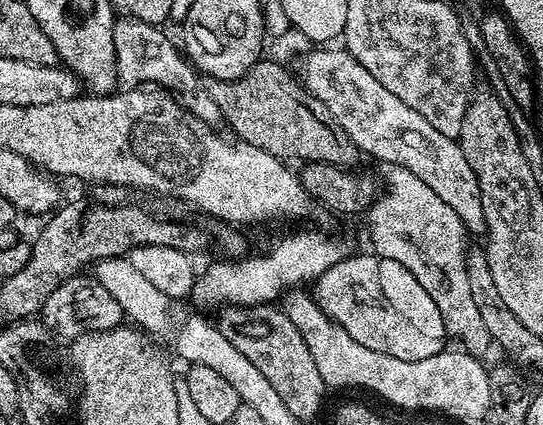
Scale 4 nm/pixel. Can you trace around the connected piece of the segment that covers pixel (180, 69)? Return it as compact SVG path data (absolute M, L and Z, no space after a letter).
M121 17L116 20L114 49L118 80L125 85L157 84L164 87L197 119L210 125L220 124L222 117L219 105L215 105L215 101L209 96L209 88L203 82L197 68L182 54L178 44L173 44L161 30L160 26L138 19Z

